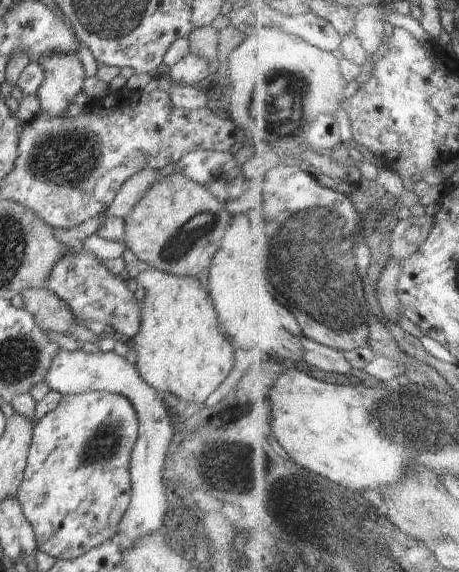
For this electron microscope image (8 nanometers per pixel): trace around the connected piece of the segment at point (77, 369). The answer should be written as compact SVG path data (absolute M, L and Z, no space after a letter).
M69 343L64 345L52 359L50 369L44 376L44 382L51 390L56 390L63 396L108 391L121 394L130 400L136 411L140 428L138 440L131 454L131 499L119 522L116 540L121 548L130 548L132 542L136 542L156 530L163 530L168 507L176 498L166 490L164 474L162 474L166 454L168 454L175 430L174 424L170 423L171 410L159 398L159 392L146 384L135 365L114 351L84 352L72 347Z

